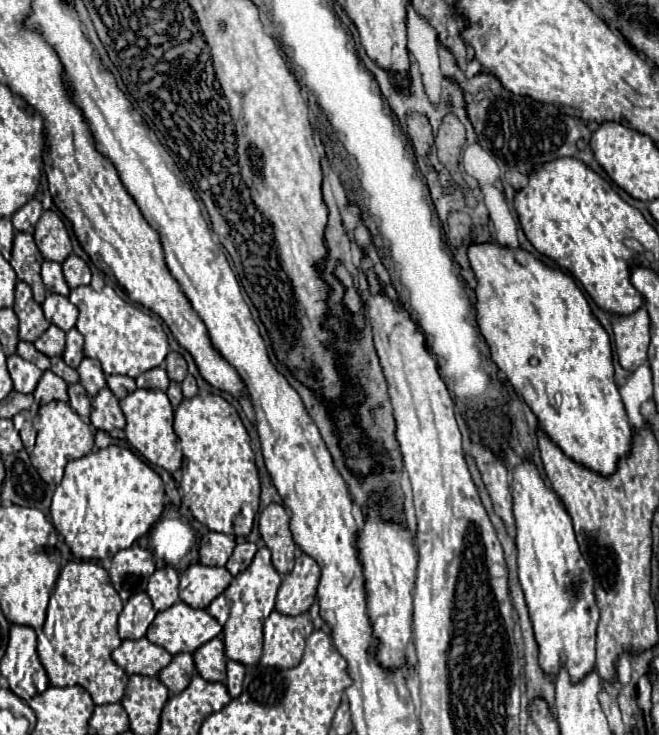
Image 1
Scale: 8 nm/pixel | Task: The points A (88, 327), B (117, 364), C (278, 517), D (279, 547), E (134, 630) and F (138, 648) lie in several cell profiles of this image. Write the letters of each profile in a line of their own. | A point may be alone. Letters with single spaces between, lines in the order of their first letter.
A B
C D
E
F

